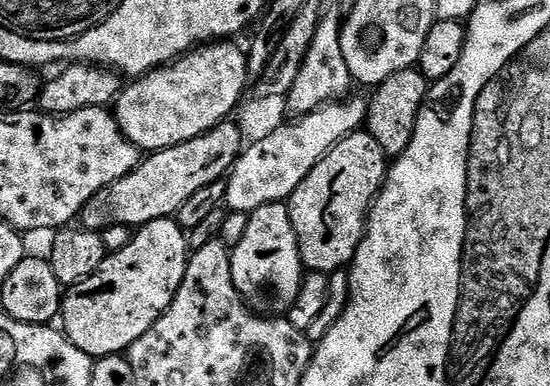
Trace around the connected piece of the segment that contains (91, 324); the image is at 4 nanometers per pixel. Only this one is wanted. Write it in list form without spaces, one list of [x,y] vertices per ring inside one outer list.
[[[173,217],[145,223],[136,228],[133,240],[123,245],[123,249],[108,252],[103,265],[99,265],[91,277],[72,284],[64,292],[59,316],[60,330],[71,341],[71,345],[75,345],[75,349],[83,349],[83,353],[94,360],[128,352],[130,345],[139,341],[139,337],[143,337],[143,333],[147,333],[147,329],[151,329],[151,325],[155,325],[158,317],[168,309],[183,281],[191,254],[186,234]]]

